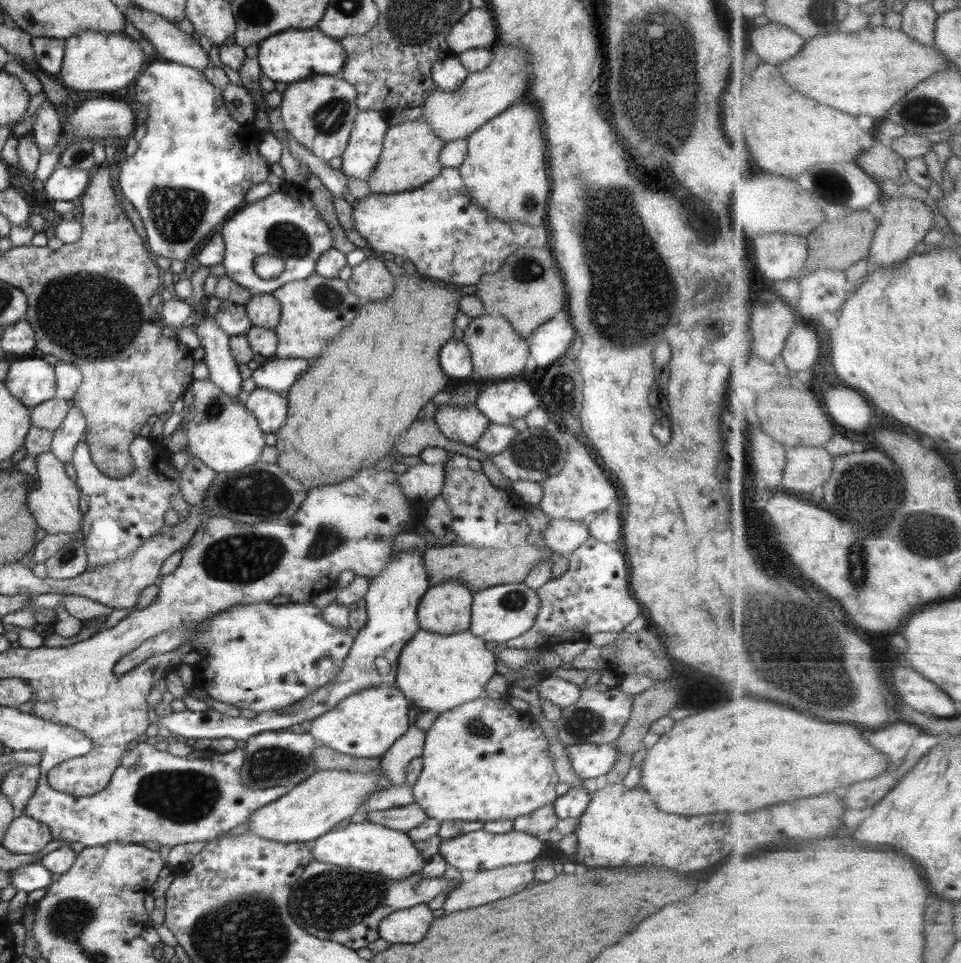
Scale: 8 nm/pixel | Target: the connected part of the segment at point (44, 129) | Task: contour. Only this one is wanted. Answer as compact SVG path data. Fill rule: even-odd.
M46 97L42 106L35 112L34 126L32 126L31 134L34 143L40 148L40 152L50 151L61 136L63 121L55 105Z

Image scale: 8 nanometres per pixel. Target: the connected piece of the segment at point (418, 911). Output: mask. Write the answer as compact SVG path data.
M422 903L386 915L378 925L378 932L380 938L392 944L416 944L426 936L432 920L432 909L428 903Z

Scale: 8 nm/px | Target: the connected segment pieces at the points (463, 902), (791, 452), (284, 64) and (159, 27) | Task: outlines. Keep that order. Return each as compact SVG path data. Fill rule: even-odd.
M537 859L525 864L501 866L492 870L480 870L472 880L462 881L456 888L450 891L442 910L436 912L458 912L474 906L488 904L492 900L506 898L510 894L516 894L524 890L524 884L528 884L534 878L534 868Z
M788 447L788 467L783 490L818 494L832 479L837 457L826 447Z
M316 27L282 31L265 38L258 45L258 62L262 74L274 82L294 83L318 74L339 76L344 61L346 61L346 52L339 39L324 34Z
M136 5L132 8L128 6L124 14L130 24L154 45L156 59L178 62L199 71L214 65L210 62L210 54L206 54L200 42L192 34L182 32L178 24Z

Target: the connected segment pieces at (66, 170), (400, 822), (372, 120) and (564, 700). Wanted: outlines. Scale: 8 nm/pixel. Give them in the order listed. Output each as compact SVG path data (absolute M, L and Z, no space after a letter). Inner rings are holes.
M58 164L53 175L46 179L45 183L39 184L41 193L51 204L58 200L64 200L64 202L76 200L88 187L90 183L88 174L92 171L93 169L84 171Z
M414 803L388 810L370 810L366 812L365 818L368 822L406 833L428 819L428 814L419 804Z
M362 110L356 114L352 133L342 153L341 172L346 177L368 182L378 165L389 126L390 122L374 110Z
M545 675L538 682L536 693L540 700L546 699L563 709L578 702L582 695L582 686L557 676Z

